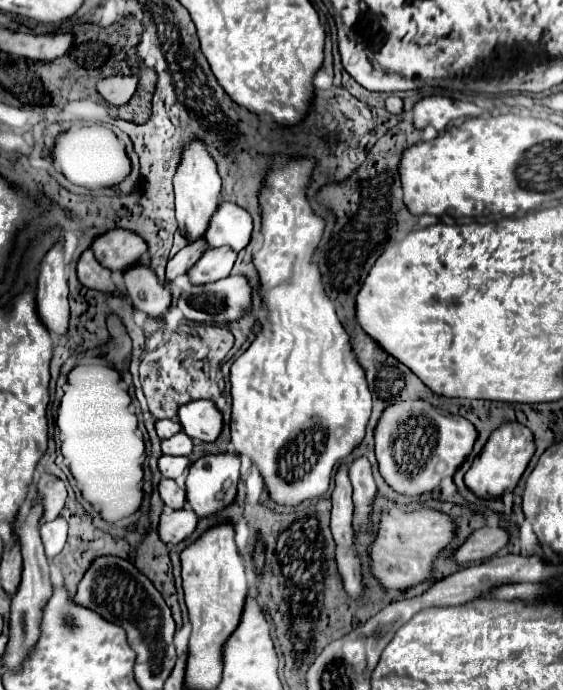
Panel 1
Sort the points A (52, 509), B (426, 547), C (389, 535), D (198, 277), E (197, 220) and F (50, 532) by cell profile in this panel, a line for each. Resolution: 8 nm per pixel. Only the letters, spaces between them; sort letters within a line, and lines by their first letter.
A
B C
D
E
F

